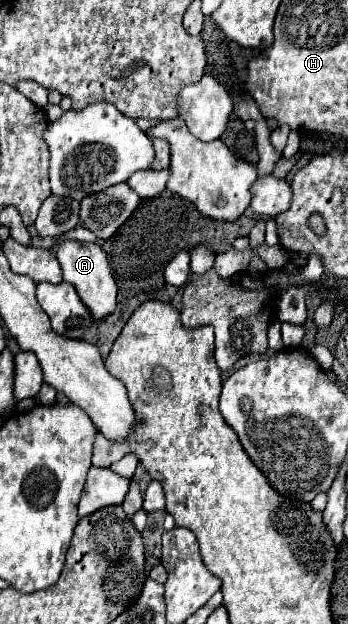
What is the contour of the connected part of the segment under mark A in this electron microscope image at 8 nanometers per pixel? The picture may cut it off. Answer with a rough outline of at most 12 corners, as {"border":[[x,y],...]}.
{"border":[[64,241],[64,281],[100,321],[116,309],[116,281],[96,243]]}

